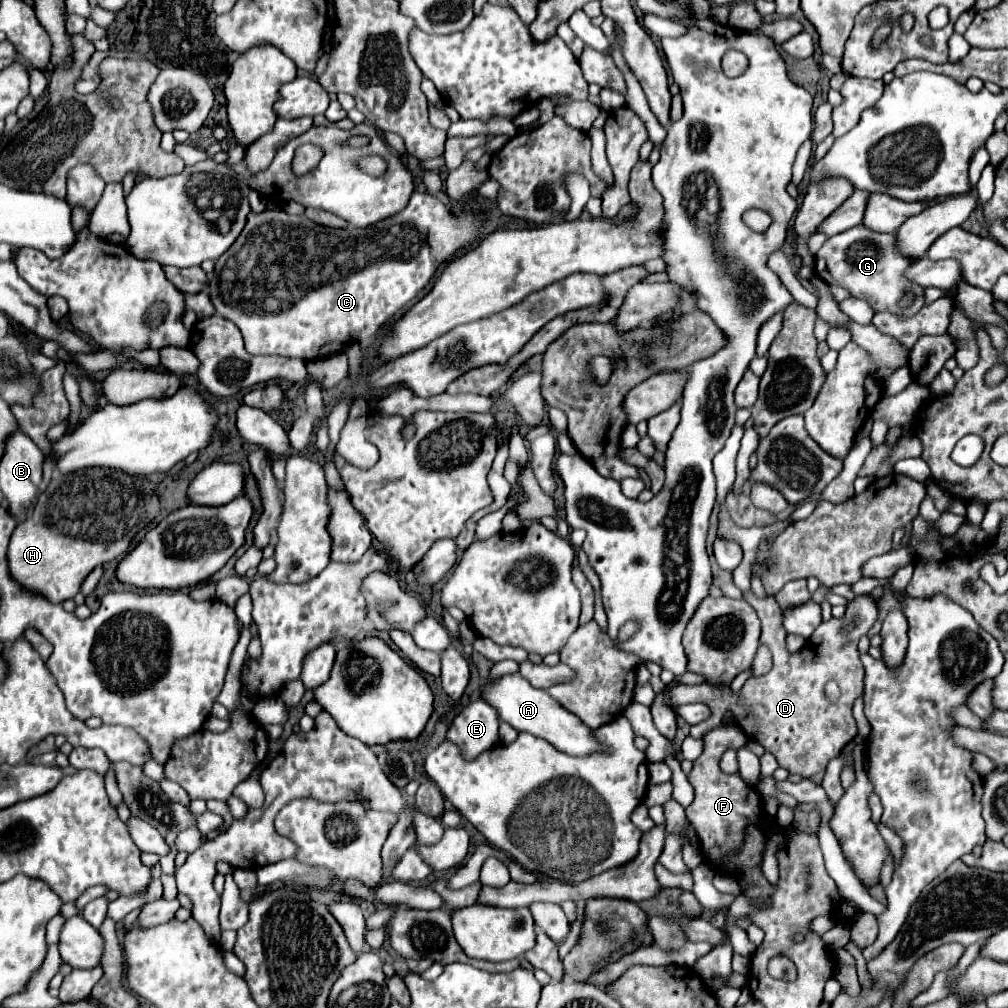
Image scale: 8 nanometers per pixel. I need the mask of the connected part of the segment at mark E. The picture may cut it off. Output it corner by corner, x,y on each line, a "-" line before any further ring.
479,698
475,702
469,702
465,710
459,712
447,732
447,740
455,742
467,760
473,760
499,742
497,728
497,710
487,700

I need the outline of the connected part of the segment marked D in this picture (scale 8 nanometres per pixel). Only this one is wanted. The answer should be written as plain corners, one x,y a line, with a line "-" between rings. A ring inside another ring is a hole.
745,594
745,600
757,610
761,620
761,644
767,644
773,654
773,668
765,676
749,678
745,686
733,692
729,686
677,686
665,696
669,706
683,702
703,702
711,708
711,718
693,726
691,736
703,738
705,732
723,724
727,712
733,714
733,722
743,730
749,740
759,742
767,752
771,752
779,766
789,774
799,774
811,778
825,772
827,762
841,754
841,750
857,736
857,722
851,714
853,702
863,694
863,664
859,660
857,642
869,632
877,620
877,604
871,596
857,596
847,604
843,618
831,618
819,624
813,638
795,654
785,646
785,628
781,618
781,608
773,596
759,600
755,594
-
775,616
775,618
771,618
-
813,644
813,650
811,650

